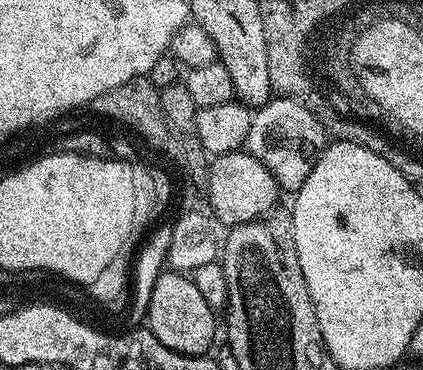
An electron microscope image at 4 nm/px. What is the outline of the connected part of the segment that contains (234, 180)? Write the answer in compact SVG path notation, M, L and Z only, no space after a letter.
M246 150L220 154L215 158L215 173L211 188L205 194L210 211L215 213L215 219L220 225L234 226L245 224L248 220L262 217L270 213L271 208L281 197L279 183L269 174L267 167Z

